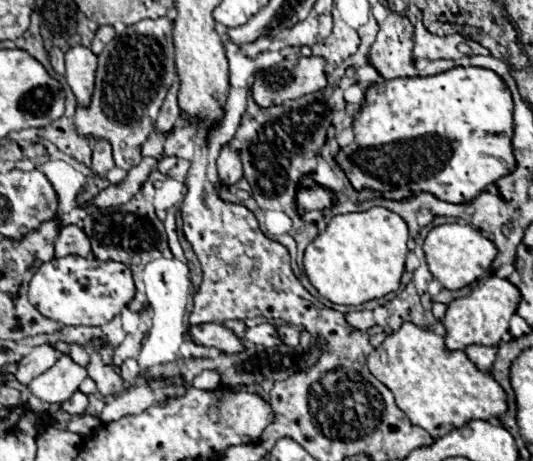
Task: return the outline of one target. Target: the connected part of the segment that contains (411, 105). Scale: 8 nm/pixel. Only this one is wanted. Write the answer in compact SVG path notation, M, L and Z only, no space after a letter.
M454 67L432 77L398 77L374 83L366 91L364 105L354 115L352 131L354 141L338 151L336 163L356 191L426 191L442 201L466 203L516 167L512 155L514 121L510 91L494 71L482 67Z

